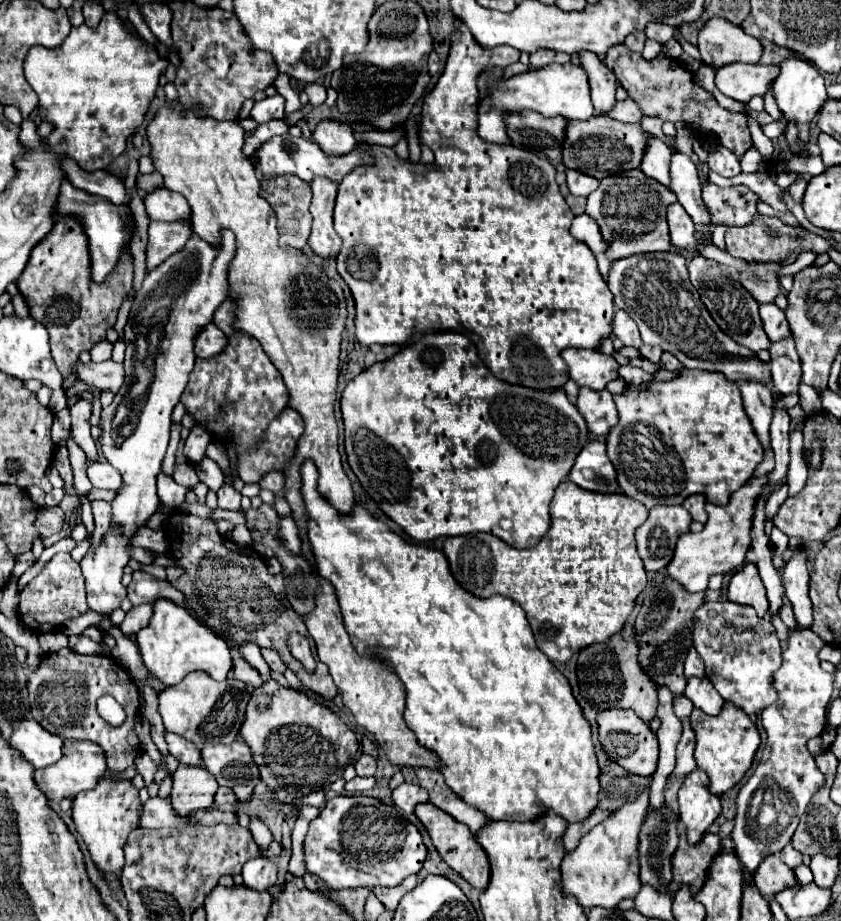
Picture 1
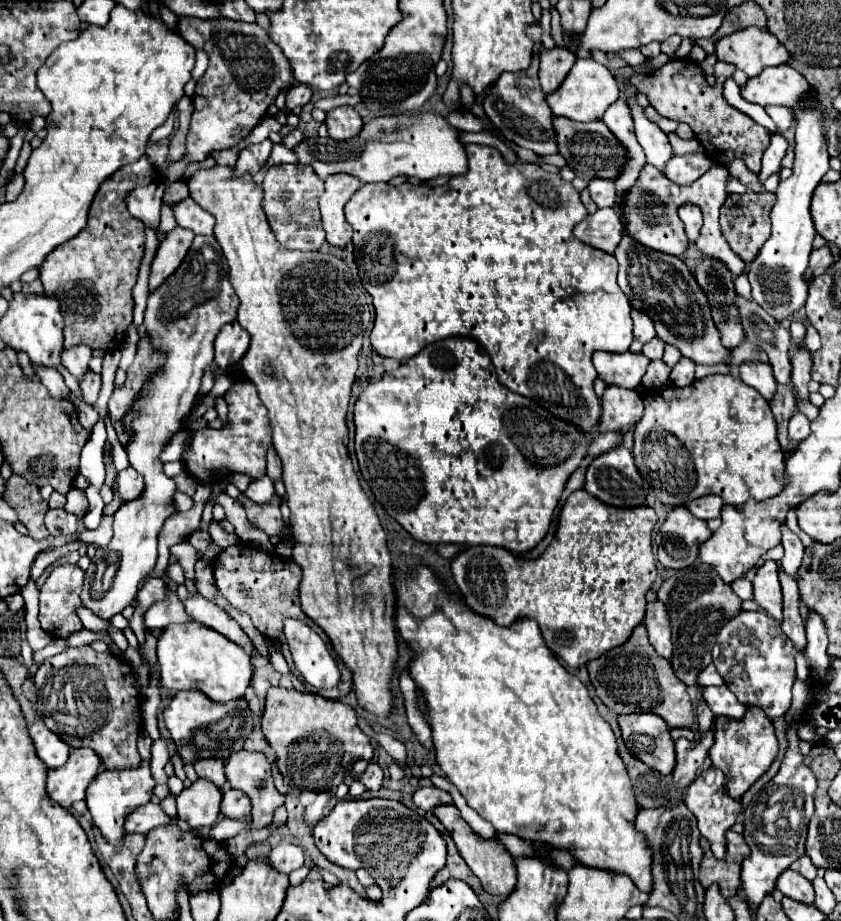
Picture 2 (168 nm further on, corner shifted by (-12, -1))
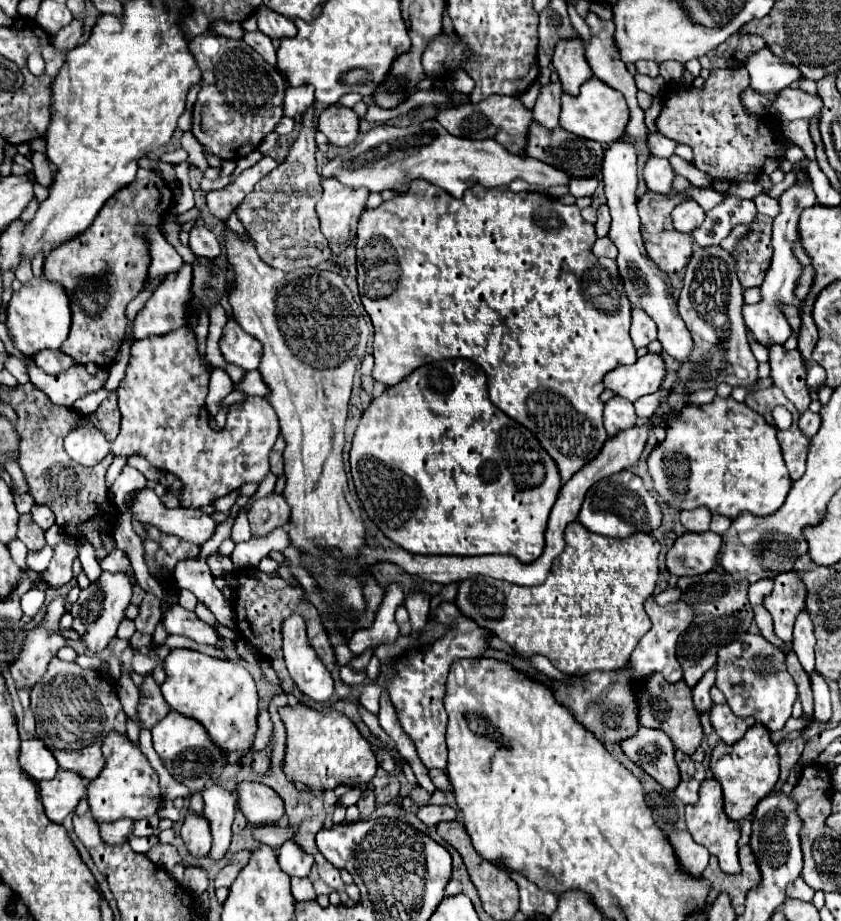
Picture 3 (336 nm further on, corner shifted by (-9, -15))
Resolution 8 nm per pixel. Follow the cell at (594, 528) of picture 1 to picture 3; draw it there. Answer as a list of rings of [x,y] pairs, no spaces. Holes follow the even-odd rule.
[[[574,521],[574,523],[570,523],[570,525],[566,527],[566,549],[564,549],[562,555],[556,559],[556,563],[554,563],[554,567],[552,567],[548,579],[546,579],[542,585],[536,587],[534,601],[532,601],[532,599],[530,599],[530,601],[522,599],[526,613],[516,613],[516,609],[514,609],[514,605],[516,605],[516,595],[518,595],[518,591],[520,591],[518,585],[512,585],[512,583],[506,583],[506,581],[498,581],[498,579],[492,579],[492,577],[482,577],[482,575],[480,575],[480,577],[472,577],[472,579],[464,579],[464,581],[460,583],[460,591],[458,591],[458,597],[456,597],[456,605],[462,609],[464,615],[470,615],[480,627],[486,627],[486,629],[494,631],[502,641],[506,641],[508,645],[512,645],[518,653],[522,653],[522,655],[540,653],[540,655],[548,657],[550,663],[552,663],[558,671],[562,671],[562,673],[566,673],[566,675],[588,673],[588,671],[596,671],[596,669],[600,669],[600,671],[622,669],[622,667],[628,663],[630,653],[632,653],[634,647],[638,645],[640,637],[646,635],[646,633],[650,631],[650,627],[652,627],[652,623],[650,623],[650,619],[648,619],[648,615],[646,615],[646,611],[644,611],[644,601],[654,593],[654,587],[656,587],[656,579],[658,579],[658,571],[660,571],[660,569],[658,569],[658,555],[660,555],[660,543],[658,543],[658,539],[654,539],[652,535],[636,533],[636,535],[632,535],[632,537],[628,537],[628,539],[600,537],[600,535],[596,535],[596,533],[588,533],[588,529],[586,529],[584,525],[580,525],[578,521]]]

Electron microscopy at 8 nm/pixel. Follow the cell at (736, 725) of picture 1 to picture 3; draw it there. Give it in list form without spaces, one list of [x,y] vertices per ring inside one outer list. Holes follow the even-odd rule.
[[[762,723],[752,725],[746,735],[736,745],[726,745],[718,741],[710,755],[710,769],[714,779],[724,789],[724,811],[730,819],[740,821],[756,809],[756,805],[774,789],[780,769],[778,769],[778,749],[770,741],[770,733]]]

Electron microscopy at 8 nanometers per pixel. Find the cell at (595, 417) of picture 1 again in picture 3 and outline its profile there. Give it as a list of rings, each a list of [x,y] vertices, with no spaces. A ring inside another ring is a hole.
[[[612,397],[604,407],[604,427],[610,437],[636,425],[634,405],[624,397]]]

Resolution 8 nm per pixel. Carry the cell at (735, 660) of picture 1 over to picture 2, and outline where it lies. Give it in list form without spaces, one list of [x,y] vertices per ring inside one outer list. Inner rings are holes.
[[[741,611],[719,631],[717,643],[713,647],[713,665],[719,675],[725,679],[725,685],[737,695],[743,705],[759,705],[769,719],[783,717],[791,707],[791,687],[795,681],[795,645],[787,641],[787,635],[781,631],[779,621],[769,617],[763,611]]]

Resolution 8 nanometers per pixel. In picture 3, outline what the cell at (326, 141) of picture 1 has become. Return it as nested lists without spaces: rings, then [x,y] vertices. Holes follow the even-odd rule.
[[[336,103],[320,113],[318,131],[322,131],[332,145],[352,145],[358,139],[358,115],[352,109]]]

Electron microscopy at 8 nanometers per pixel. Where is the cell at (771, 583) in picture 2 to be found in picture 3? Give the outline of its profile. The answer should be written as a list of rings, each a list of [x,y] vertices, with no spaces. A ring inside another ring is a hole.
[[[796,571],[782,573],[774,579],[772,593],[764,599],[764,607],[770,611],[774,619],[774,631],[776,635],[790,643],[792,641],[792,629],[794,621],[800,615],[800,611],[806,609],[806,587]]]

